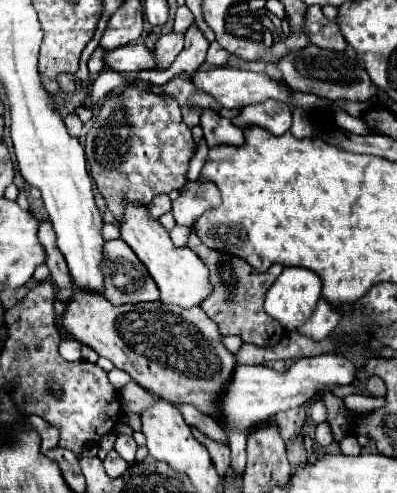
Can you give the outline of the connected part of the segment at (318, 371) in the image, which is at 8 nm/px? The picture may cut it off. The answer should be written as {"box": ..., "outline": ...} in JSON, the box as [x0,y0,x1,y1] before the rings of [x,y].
{"box":[221,354,357,476],"outline":[[[325,354],[315,358],[299,358],[285,372],[275,372],[267,366],[245,366],[237,364],[233,380],[227,386],[227,392],[221,396],[221,428],[229,436],[231,446],[231,474],[241,476],[245,470],[245,430],[255,422],[263,422],[269,416],[275,416],[281,410],[299,408],[311,400],[317,400],[321,394],[331,392],[335,386],[353,384],[357,378],[357,366],[337,354]]]}

